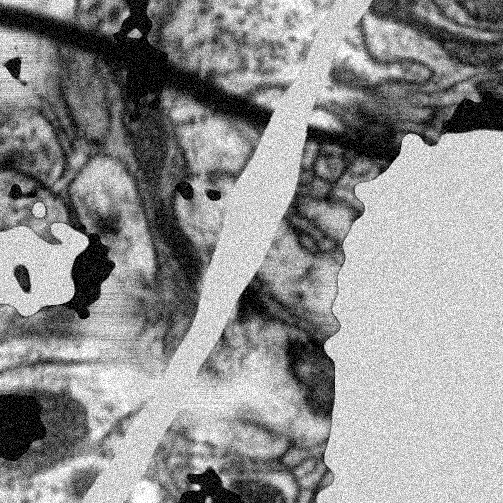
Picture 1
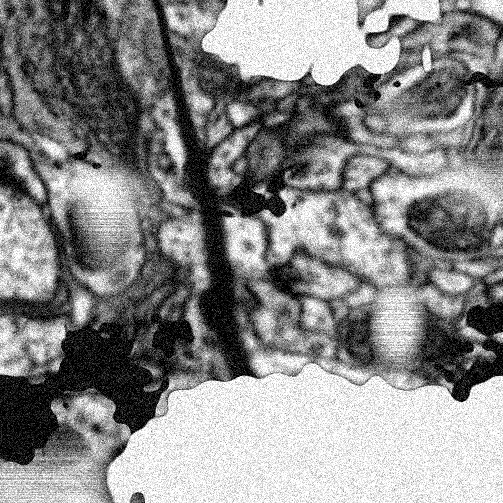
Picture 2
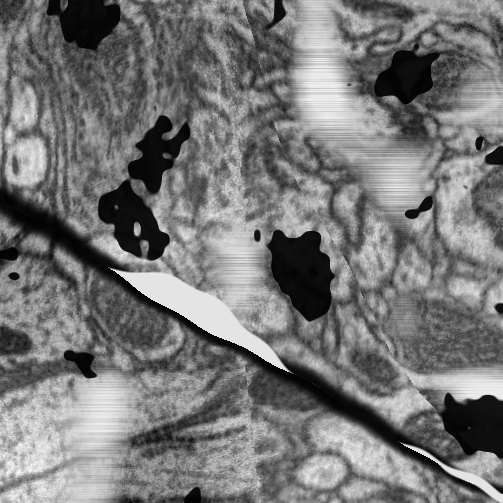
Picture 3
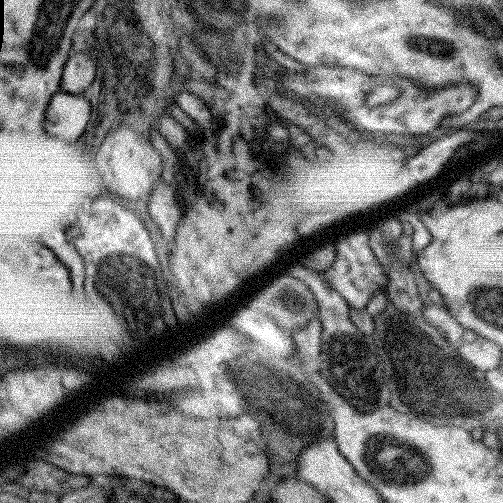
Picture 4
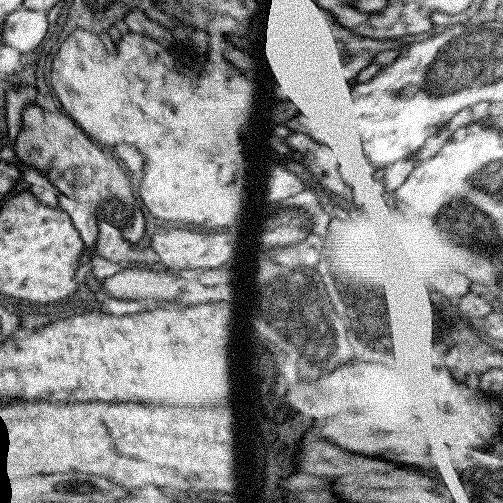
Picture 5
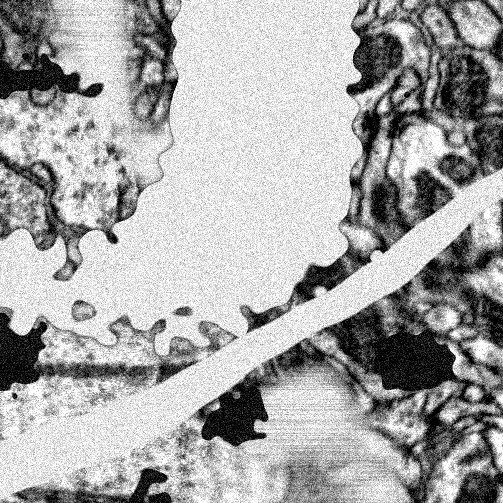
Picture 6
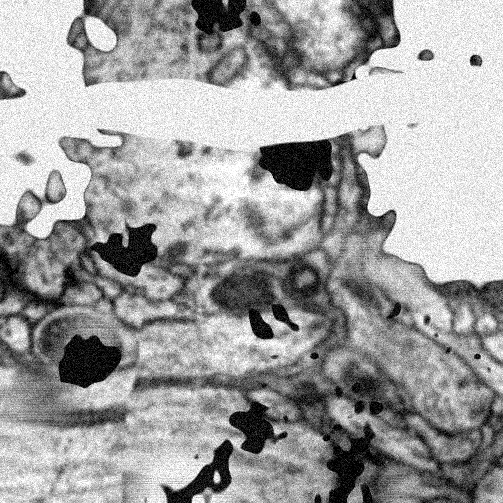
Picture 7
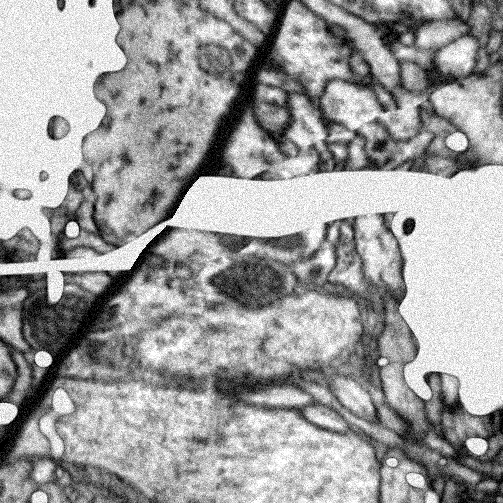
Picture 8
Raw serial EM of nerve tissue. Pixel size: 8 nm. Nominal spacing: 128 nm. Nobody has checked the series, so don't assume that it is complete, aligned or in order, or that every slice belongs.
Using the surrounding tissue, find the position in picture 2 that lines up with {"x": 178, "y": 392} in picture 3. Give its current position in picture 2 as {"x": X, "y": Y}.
{"x": 129, "y": 319}

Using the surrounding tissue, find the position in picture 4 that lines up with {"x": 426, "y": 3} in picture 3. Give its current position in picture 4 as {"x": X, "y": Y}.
{"x": 494, "y": 86}

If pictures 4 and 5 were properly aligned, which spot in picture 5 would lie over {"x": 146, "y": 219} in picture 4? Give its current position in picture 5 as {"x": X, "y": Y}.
{"x": 130, "y": 161}

